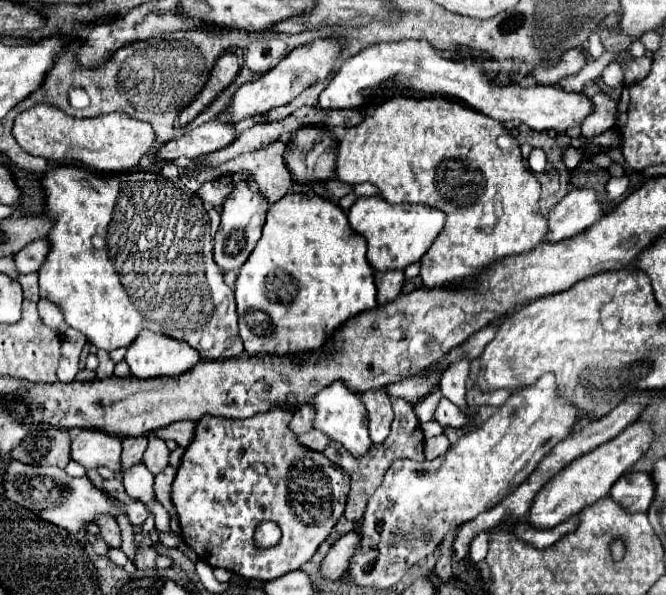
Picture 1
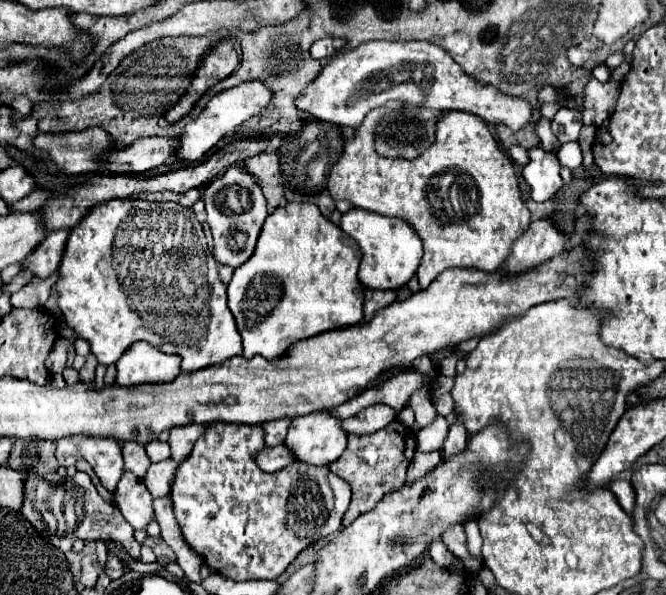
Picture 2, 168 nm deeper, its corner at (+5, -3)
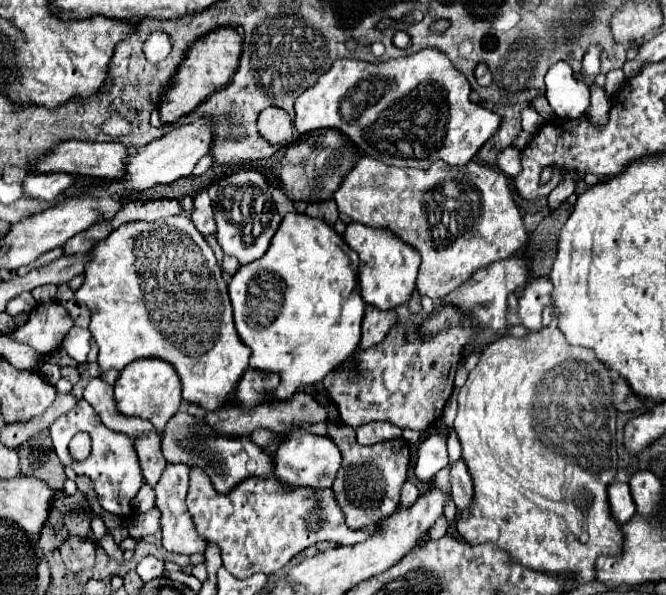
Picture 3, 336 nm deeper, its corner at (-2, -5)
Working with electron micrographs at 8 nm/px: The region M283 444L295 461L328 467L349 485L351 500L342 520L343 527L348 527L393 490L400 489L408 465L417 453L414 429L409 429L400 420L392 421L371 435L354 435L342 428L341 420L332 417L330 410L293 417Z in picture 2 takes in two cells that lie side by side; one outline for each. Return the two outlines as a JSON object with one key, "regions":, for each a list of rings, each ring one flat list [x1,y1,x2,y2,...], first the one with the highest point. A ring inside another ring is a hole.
{"regions":[[[324,410,293,417,283,444,285,448,290,450,295,461,308,465,329,467,345,451,348,434,347,430,342,428,341,420,332,417,330,410]],[[400,420,392,421,371,435,348,434,342,456,328,467,333,474,344,479,351,490,349,507,342,520,343,527,348,527,357,517,375,507,377,501,404,485,408,465,416,453,415,431]]]}

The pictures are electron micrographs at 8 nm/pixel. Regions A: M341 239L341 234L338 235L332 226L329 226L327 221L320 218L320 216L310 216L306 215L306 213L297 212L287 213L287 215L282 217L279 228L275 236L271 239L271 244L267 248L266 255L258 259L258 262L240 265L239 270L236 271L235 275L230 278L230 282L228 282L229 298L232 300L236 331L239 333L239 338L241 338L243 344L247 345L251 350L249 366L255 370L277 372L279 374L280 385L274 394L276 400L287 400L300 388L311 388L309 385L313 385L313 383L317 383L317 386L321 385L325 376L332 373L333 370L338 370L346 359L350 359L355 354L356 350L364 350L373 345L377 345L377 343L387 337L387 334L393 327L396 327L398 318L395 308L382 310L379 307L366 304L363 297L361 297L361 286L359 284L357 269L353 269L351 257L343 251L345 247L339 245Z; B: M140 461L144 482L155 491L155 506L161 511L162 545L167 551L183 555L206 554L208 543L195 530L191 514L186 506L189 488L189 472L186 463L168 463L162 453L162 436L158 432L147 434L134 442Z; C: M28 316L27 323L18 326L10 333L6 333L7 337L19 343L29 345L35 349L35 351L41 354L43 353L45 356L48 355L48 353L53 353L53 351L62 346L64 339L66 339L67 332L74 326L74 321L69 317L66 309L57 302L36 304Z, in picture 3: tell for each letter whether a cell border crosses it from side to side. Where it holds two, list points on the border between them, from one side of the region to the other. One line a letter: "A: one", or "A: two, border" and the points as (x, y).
A: two, border (366, 304), (361, 322), (360, 339), (357, 345), (359, 348)
B: two, border (168, 463), (162, 470), (154, 488)
C: one

